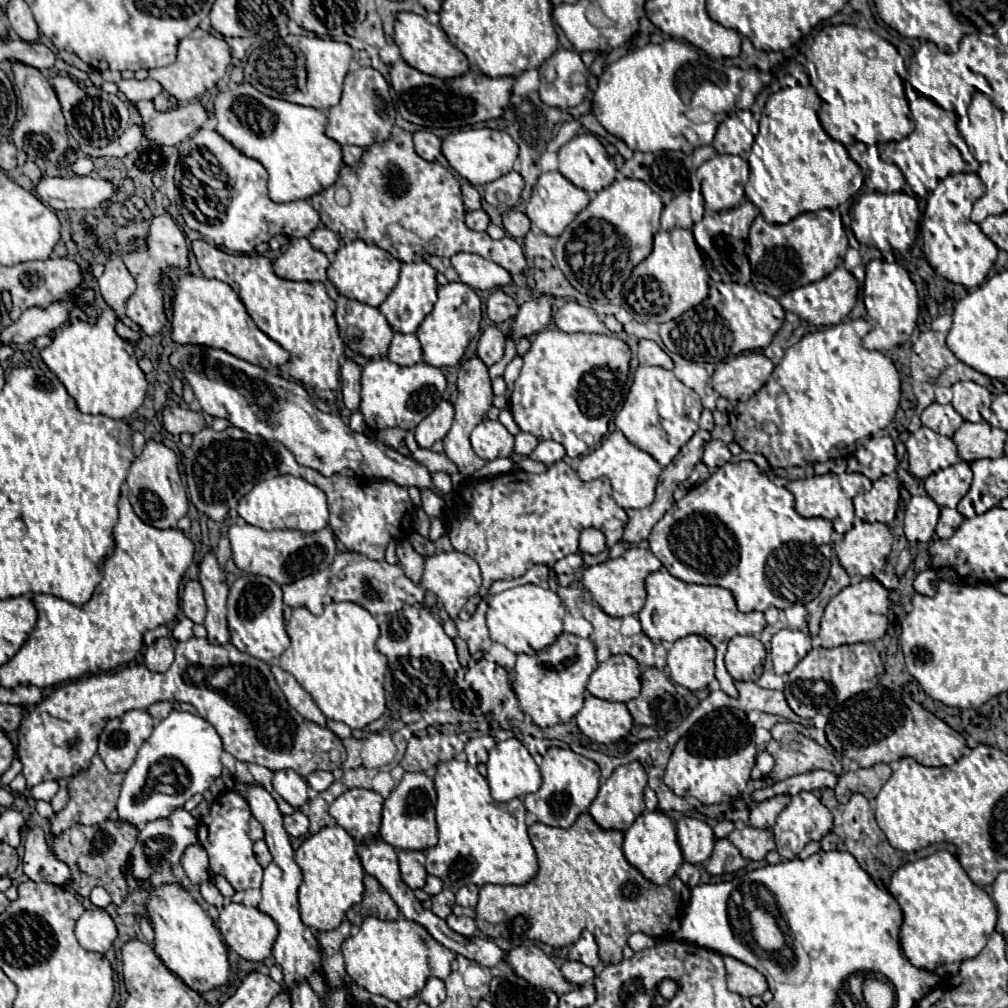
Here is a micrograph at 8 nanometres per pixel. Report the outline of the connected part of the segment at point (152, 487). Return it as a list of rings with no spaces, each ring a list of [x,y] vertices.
[[[147,440],[143,452],[133,460],[127,476],[129,486],[129,502],[135,510],[135,514],[155,526],[155,528],[175,528],[177,520],[187,514],[189,500],[177,470],[177,456],[171,448],[163,446],[161,442]]]

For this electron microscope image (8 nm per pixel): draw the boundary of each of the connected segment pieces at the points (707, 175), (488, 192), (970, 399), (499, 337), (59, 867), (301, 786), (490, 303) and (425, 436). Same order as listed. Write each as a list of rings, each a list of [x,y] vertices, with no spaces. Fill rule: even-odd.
[[[717,154],[697,168],[701,178],[701,194],[707,208],[721,212],[739,206],[745,200],[743,184],[731,166],[731,156]]]
[[[509,172],[499,180],[485,184],[483,198],[499,210],[511,210],[517,206],[521,198],[521,190],[523,190],[523,178],[517,172]]]
[[[957,382],[953,384],[953,408],[969,422],[981,422],[981,404],[983,404],[985,388],[975,382]]]
[[[489,326],[483,330],[477,346],[477,356],[487,364],[495,364],[505,354],[505,336],[497,326]]]
[[[39,826],[27,830],[23,848],[23,872],[33,882],[51,882],[57,886],[69,884],[69,868],[49,852],[47,836]]]
[[[279,770],[279,772],[275,772],[273,788],[295,810],[301,810],[301,806],[307,804],[307,800],[309,800],[309,796],[307,796],[309,786],[307,786],[305,778],[299,776],[293,770]]]
[[[495,290],[487,300],[487,316],[495,324],[507,322],[513,316],[517,316],[517,304],[503,290]]]
[[[441,402],[421,424],[415,428],[415,440],[421,448],[431,448],[433,442],[443,440],[453,422],[453,406],[449,402]]]

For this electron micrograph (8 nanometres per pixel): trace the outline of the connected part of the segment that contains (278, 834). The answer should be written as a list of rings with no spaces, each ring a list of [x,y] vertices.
[[[235,782],[231,786],[237,794],[241,794],[247,804],[251,806],[251,814],[261,822],[263,830],[265,830],[265,842],[269,846],[269,852],[273,856],[271,864],[263,870],[263,884],[261,884],[261,902],[259,902],[259,910],[267,916],[271,916],[279,928],[279,936],[273,944],[273,956],[277,960],[277,964],[283,970],[285,976],[285,984],[287,986],[295,986],[297,982],[305,980],[311,972],[315,972],[321,966],[321,956],[319,956],[319,942],[313,936],[311,928],[307,928],[301,918],[299,918],[299,902],[297,902],[297,888],[303,880],[301,868],[295,862],[295,852],[291,848],[291,840],[283,828],[283,816],[277,808],[277,802],[273,798],[273,794],[269,790],[265,790],[265,786],[261,784],[245,784],[245,782]]]

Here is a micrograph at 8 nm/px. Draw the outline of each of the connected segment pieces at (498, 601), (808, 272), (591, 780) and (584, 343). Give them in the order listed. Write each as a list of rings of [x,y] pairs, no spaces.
[[[523,584],[491,598],[487,608],[487,628],[491,632],[491,640],[507,646],[511,652],[535,654],[537,650],[553,644],[563,632],[563,616],[565,608],[553,590],[535,584]]]
[[[823,209],[818,212],[805,212],[787,224],[769,224],[757,216],[748,235],[748,259],[753,270],[753,286],[779,298],[791,288],[805,286],[809,282],[821,280],[843,264],[845,252],[849,248],[845,226],[838,209]]]
[[[551,746],[547,754],[543,756],[541,762],[541,776],[543,784],[537,792],[525,796],[525,808],[527,812],[537,816],[537,822],[547,824],[547,826],[559,826],[559,828],[569,828],[575,824],[579,814],[583,814],[591,802],[595,800],[599,792],[599,768],[593,764],[593,760],[575,754],[569,748],[559,748]]]
[[[537,332],[531,338],[531,348],[523,356],[521,374],[509,398],[517,426],[539,440],[559,442],[571,458],[591,452],[601,444],[609,420],[623,402],[629,362],[631,350],[627,342],[609,334]]]

